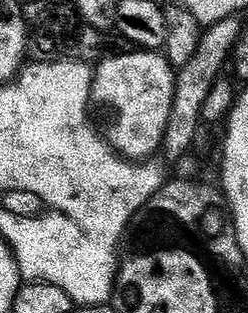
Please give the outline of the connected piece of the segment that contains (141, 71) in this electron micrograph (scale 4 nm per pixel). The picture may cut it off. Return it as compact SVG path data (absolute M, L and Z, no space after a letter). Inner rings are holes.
M130 53L134 54L103 57L93 67L90 100L101 133L115 154L131 160L146 160L149 154L159 153L162 138L166 135L168 116L174 103L176 74L168 58L161 53Z

